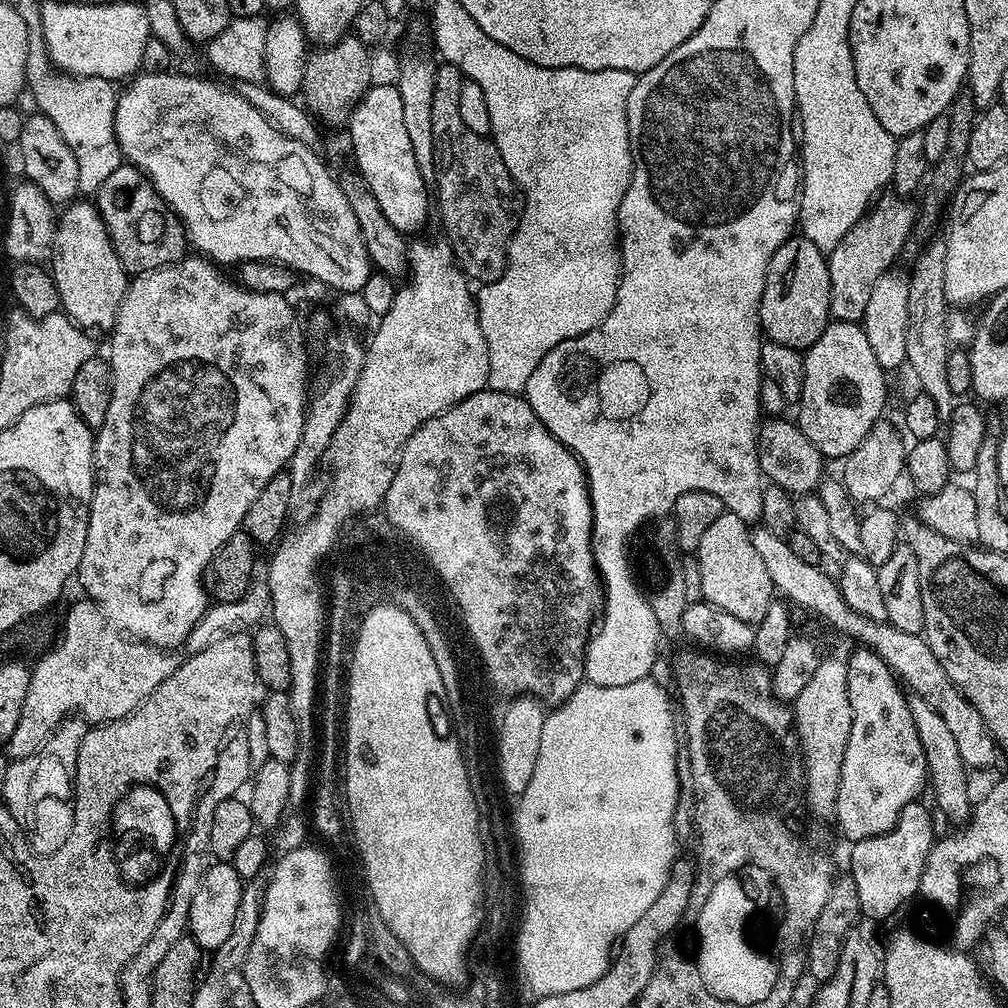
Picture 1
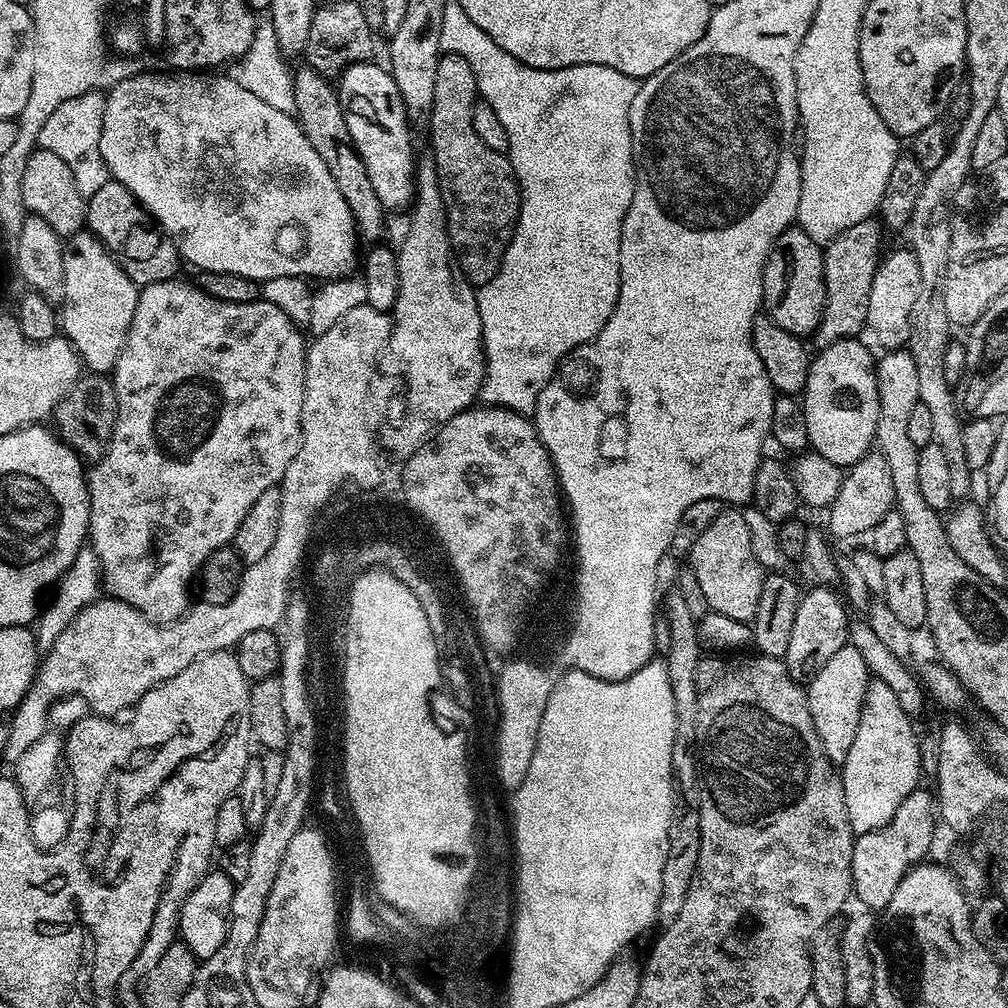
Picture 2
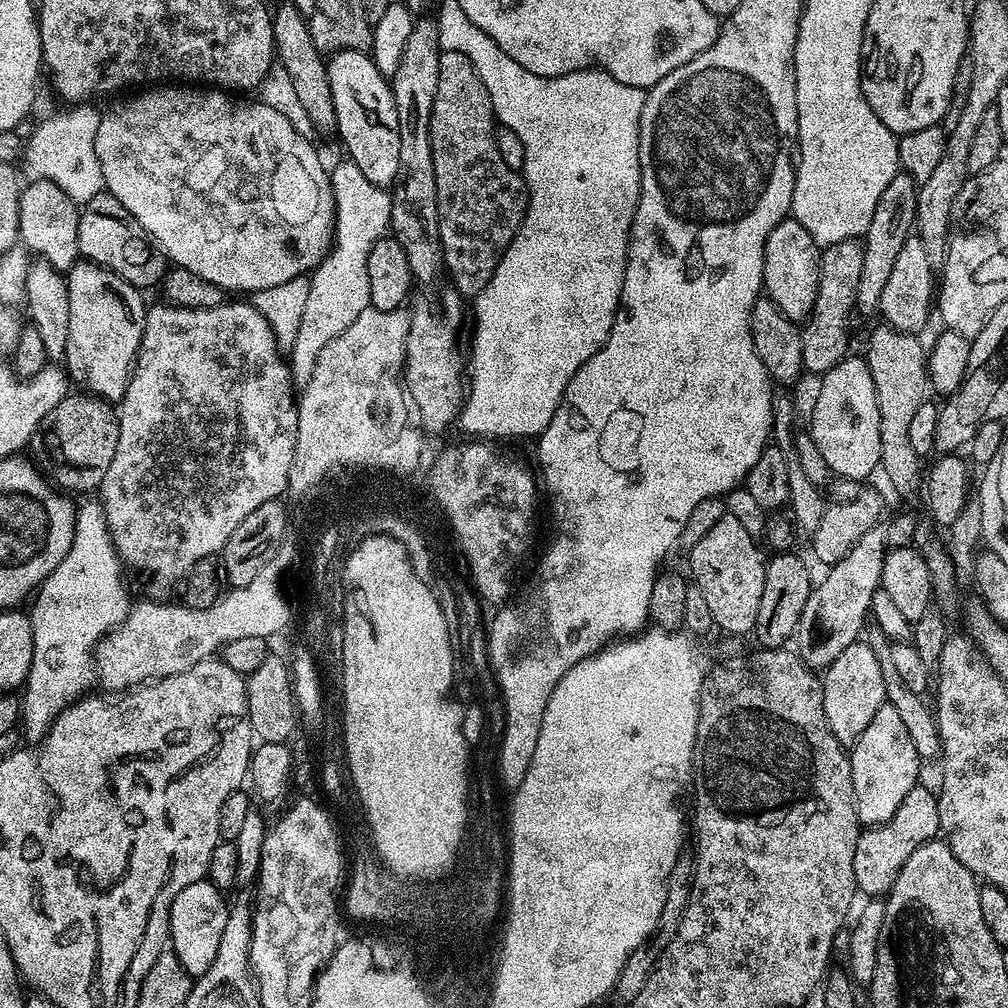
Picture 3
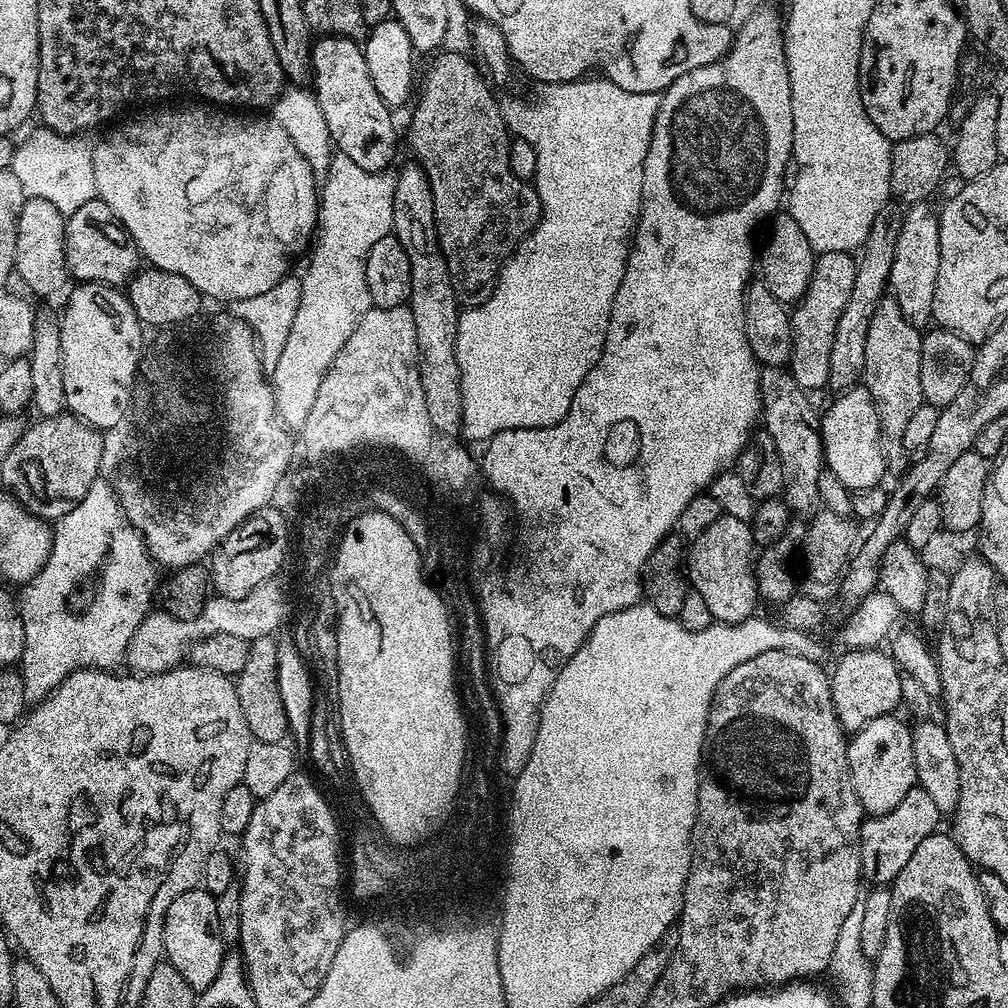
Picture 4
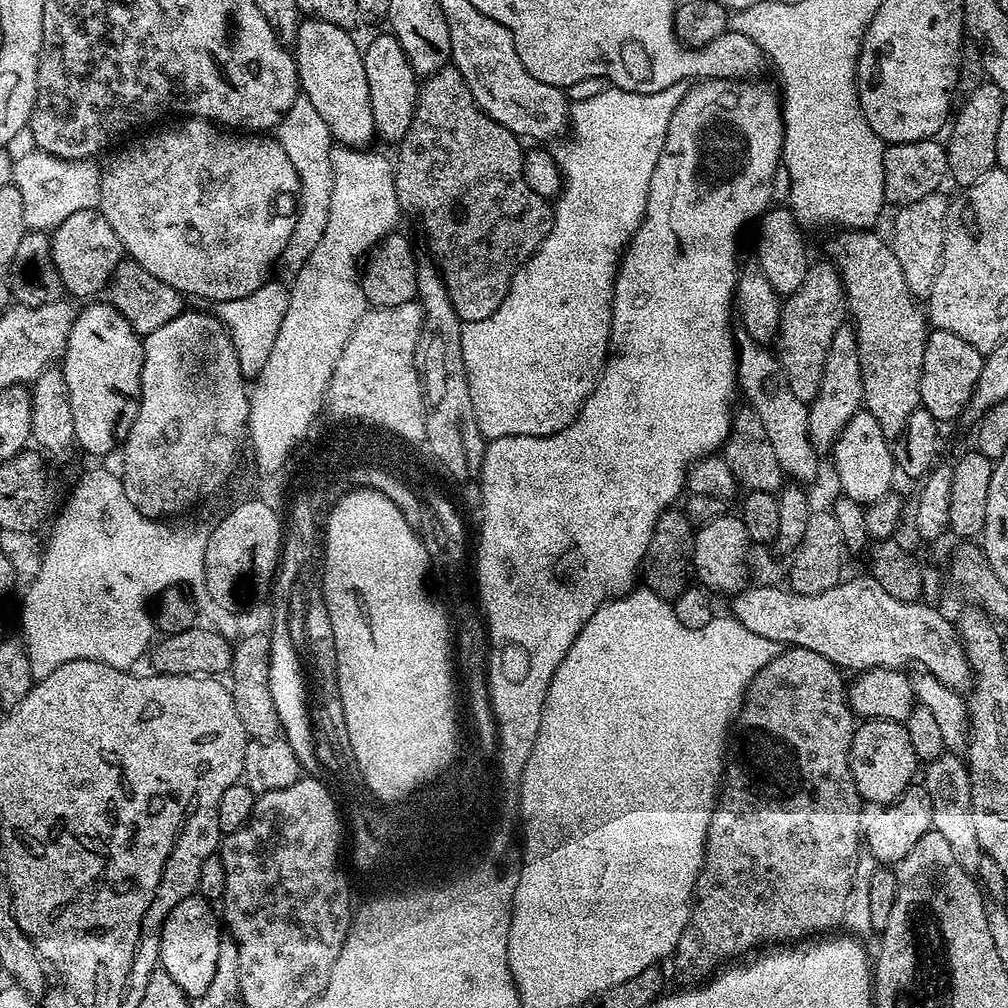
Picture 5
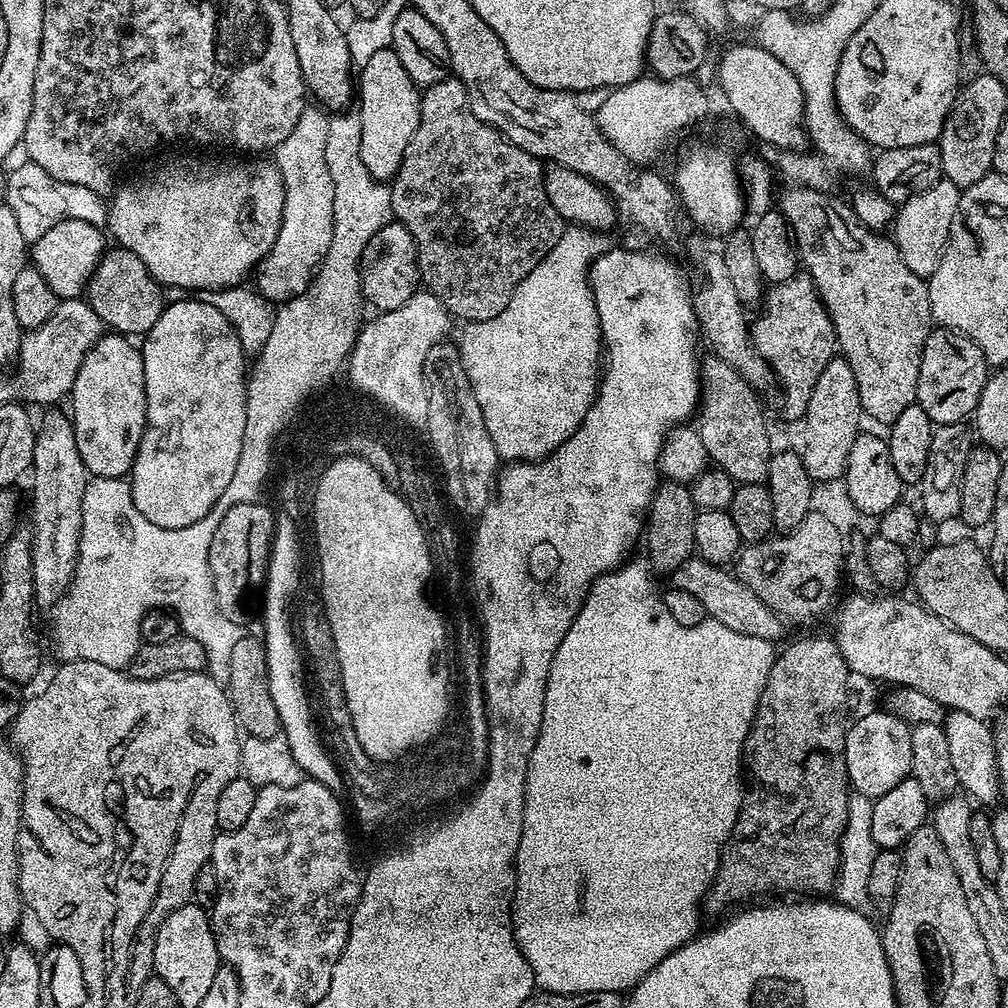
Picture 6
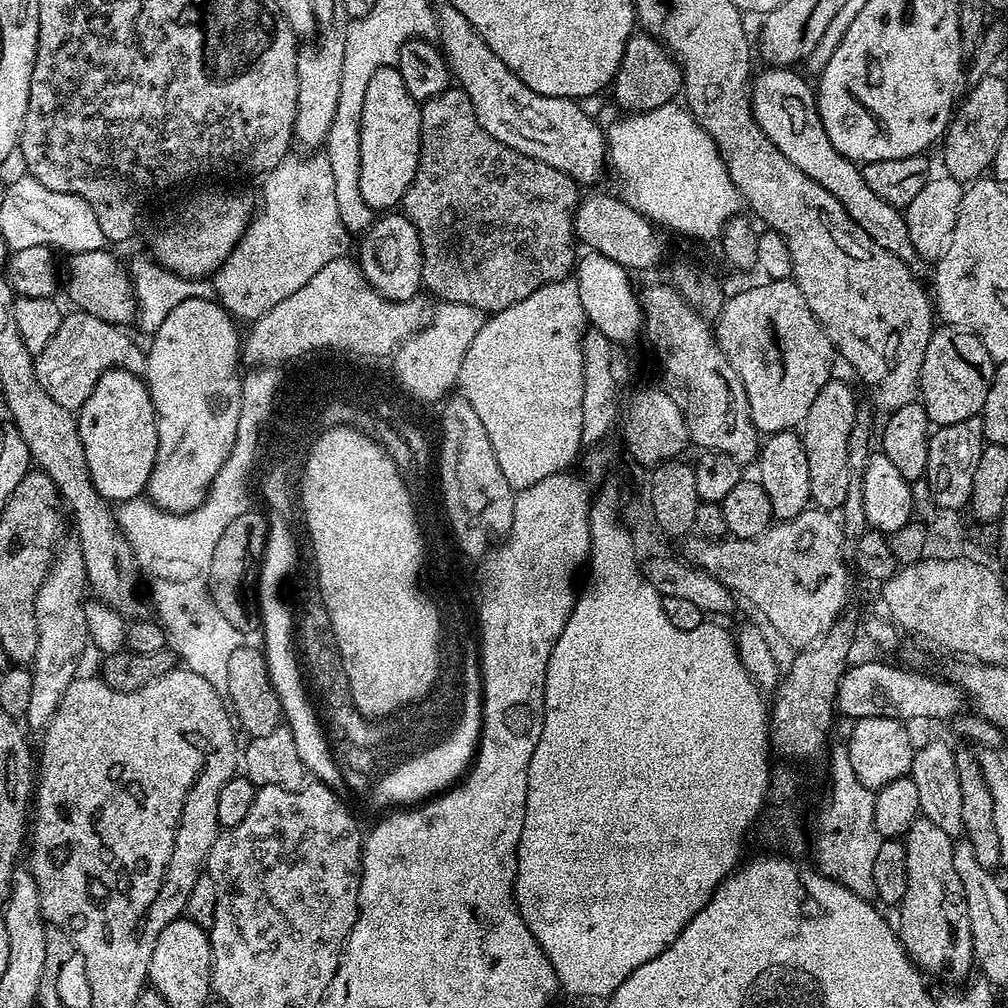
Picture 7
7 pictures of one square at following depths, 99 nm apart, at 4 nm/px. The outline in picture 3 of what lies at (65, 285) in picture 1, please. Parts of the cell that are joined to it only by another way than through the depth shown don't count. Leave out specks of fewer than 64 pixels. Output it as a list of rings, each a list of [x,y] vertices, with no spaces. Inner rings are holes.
[[[77,262],[66,273],[68,293],[70,294],[70,334],[64,351],[63,363],[73,385],[81,384],[85,393],[99,396],[101,400],[118,402],[124,397],[128,377],[133,364],[136,363],[136,352],[142,342],[146,303],[141,289],[123,280],[108,268],[102,268],[91,262]]]

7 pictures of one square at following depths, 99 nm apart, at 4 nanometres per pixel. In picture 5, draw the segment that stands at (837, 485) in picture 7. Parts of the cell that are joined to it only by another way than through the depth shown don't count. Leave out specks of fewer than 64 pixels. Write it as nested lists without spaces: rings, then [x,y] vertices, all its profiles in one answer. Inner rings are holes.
[[[845,326],[834,334],[830,342],[830,350],[826,354],[826,366],[822,370],[822,382],[818,386],[815,400],[808,404],[808,429],[812,445],[818,450],[831,449],[838,434],[846,426],[846,422],[861,411],[864,391],[862,390],[862,362],[858,354],[856,329]]]

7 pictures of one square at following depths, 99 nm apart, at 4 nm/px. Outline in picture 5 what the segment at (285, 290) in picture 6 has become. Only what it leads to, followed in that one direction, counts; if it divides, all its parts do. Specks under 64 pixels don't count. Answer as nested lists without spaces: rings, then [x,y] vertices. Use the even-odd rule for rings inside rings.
[[[303,94],[297,95],[296,100],[290,106],[290,110],[284,112],[278,127],[274,132],[275,139],[280,141],[282,150],[294,162],[294,170],[298,170],[298,182],[300,183],[300,199],[296,214],[296,225],[292,231],[292,237],[284,247],[283,263],[288,263],[292,270],[299,269],[300,265],[318,246],[322,234],[326,230],[326,218],[330,218],[330,194],[332,193],[332,149],[334,141],[330,134],[330,126],[322,122],[322,114],[314,110],[310,98]]]

